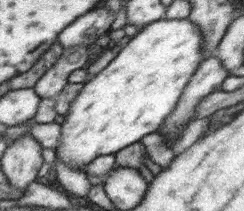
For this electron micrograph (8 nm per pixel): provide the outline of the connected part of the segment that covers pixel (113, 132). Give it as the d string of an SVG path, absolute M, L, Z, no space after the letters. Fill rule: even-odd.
M188 18L160 19L145 25L102 71L84 83L64 116L55 156L62 159L62 163L70 165L70 169L80 170L82 165L89 164L96 157L115 154L133 143L140 142L144 135L156 132L172 109L175 109L176 102L180 101L180 94L184 93L188 80L192 78L202 60L204 39L200 29Z

